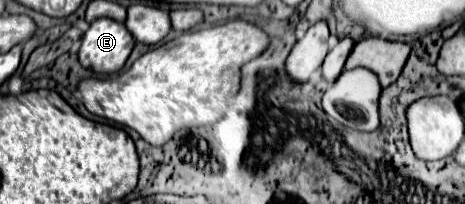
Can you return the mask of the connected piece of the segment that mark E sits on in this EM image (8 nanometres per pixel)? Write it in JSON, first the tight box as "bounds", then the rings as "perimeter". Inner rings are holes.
{"bounds":[78,18,134,74],"perimeter":[[[98,18],[82,36],[78,50],[80,64],[96,74],[118,72],[134,48],[134,38],[128,28],[112,18]]]}

